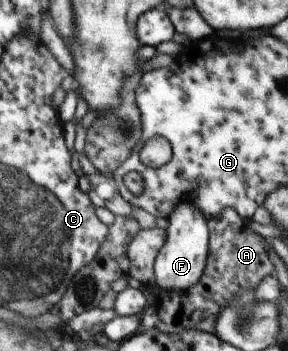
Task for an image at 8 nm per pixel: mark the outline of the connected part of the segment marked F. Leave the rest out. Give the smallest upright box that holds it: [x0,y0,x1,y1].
[153,201,209,293]

